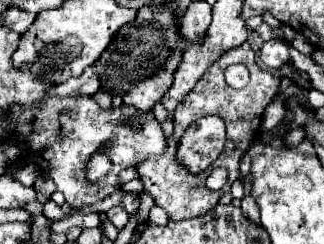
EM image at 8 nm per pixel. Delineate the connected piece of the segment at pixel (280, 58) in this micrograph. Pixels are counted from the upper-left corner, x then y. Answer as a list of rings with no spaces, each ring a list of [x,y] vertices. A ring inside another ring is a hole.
[[[272,39],[266,41],[260,49],[260,59],[266,67],[270,69],[280,69],[282,65],[290,63],[290,49],[292,43],[290,41],[280,41],[280,39]]]

